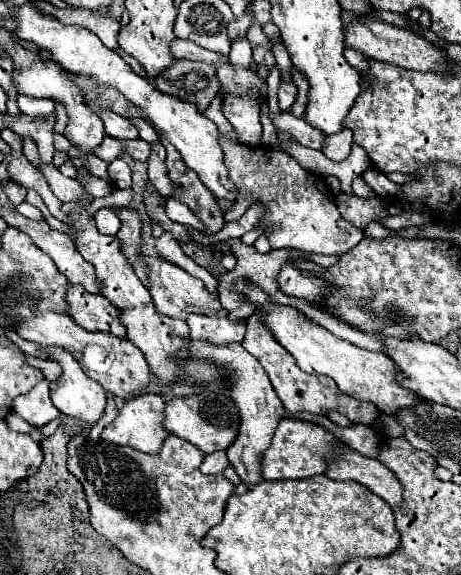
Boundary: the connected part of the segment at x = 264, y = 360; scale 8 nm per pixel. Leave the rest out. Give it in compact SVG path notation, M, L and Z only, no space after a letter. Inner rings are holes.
M255 312L249 320L247 320L247 334L245 334L245 340L243 340L243 348L253 354L261 366L267 370L269 374L269 380L279 396L279 400L283 402L285 410L289 412L311 412L311 414L325 414L327 410L337 410L341 414L345 414L353 424L371 424L377 416L379 416L379 410L375 404L371 402L363 402L363 400L357 400L357 398L351 398L347 394L343 394L335 382L327 376L315 376L315 374L307 374L303 372L295 358L283 350L283 346L279 346L279 342L275 342L275 338L269 334L269 330L261 324L261 314Z

